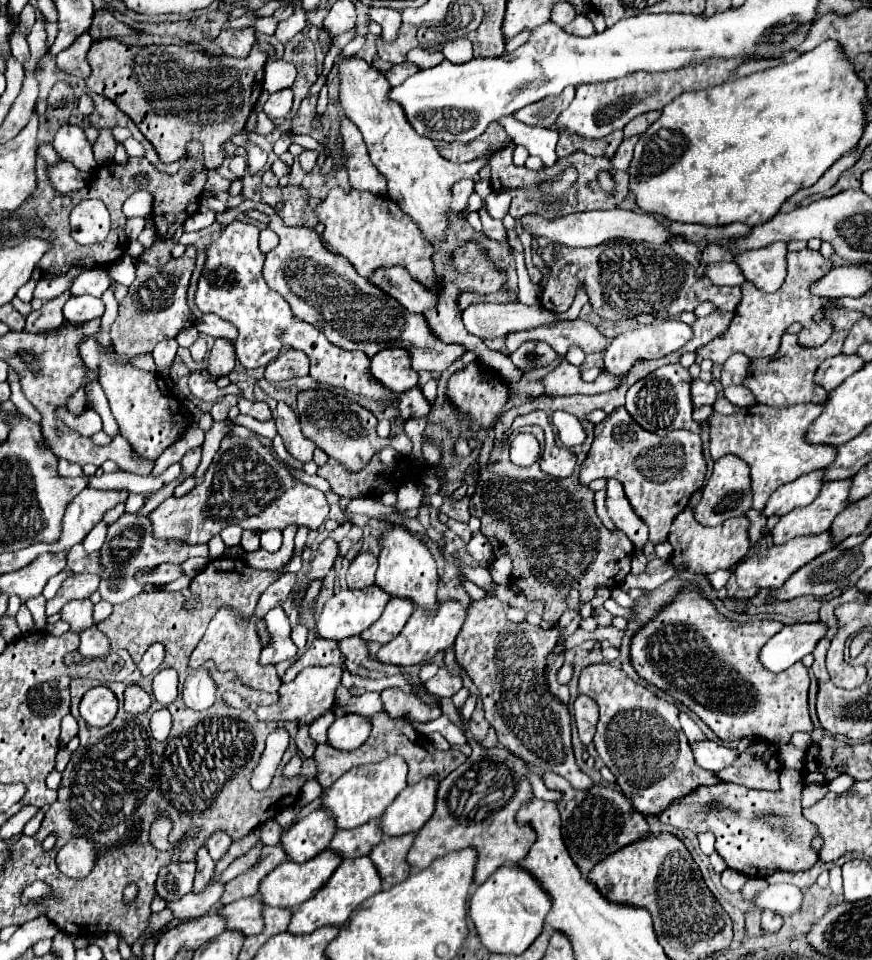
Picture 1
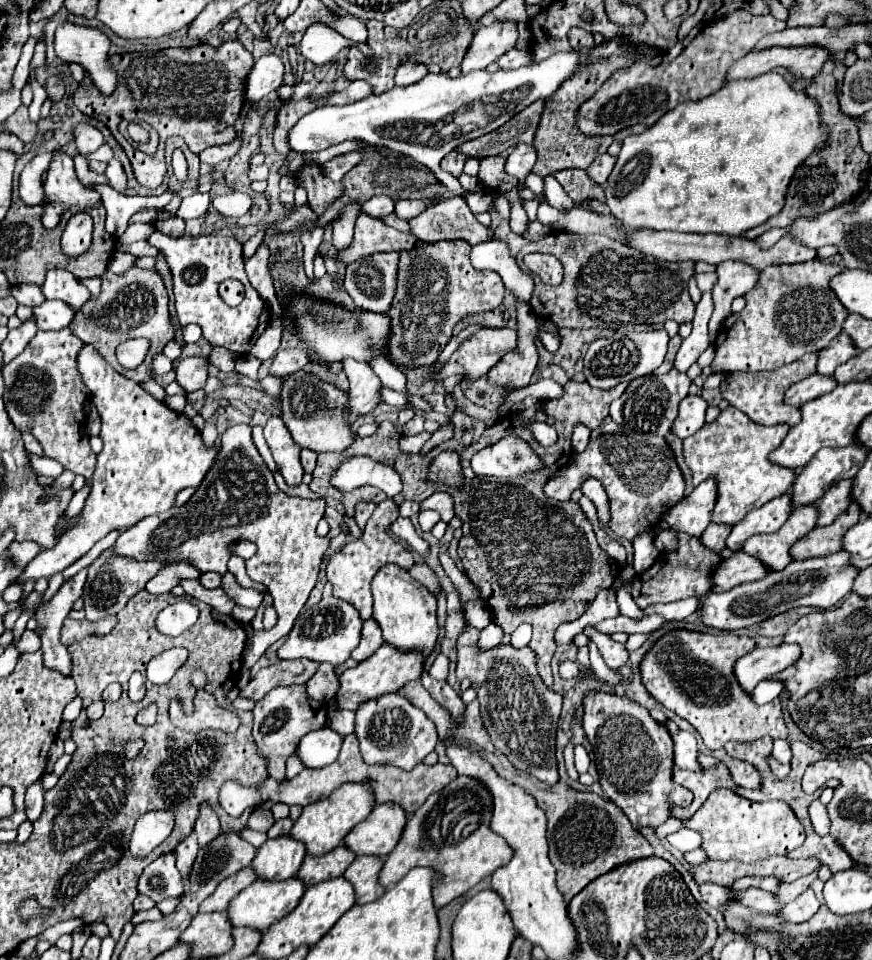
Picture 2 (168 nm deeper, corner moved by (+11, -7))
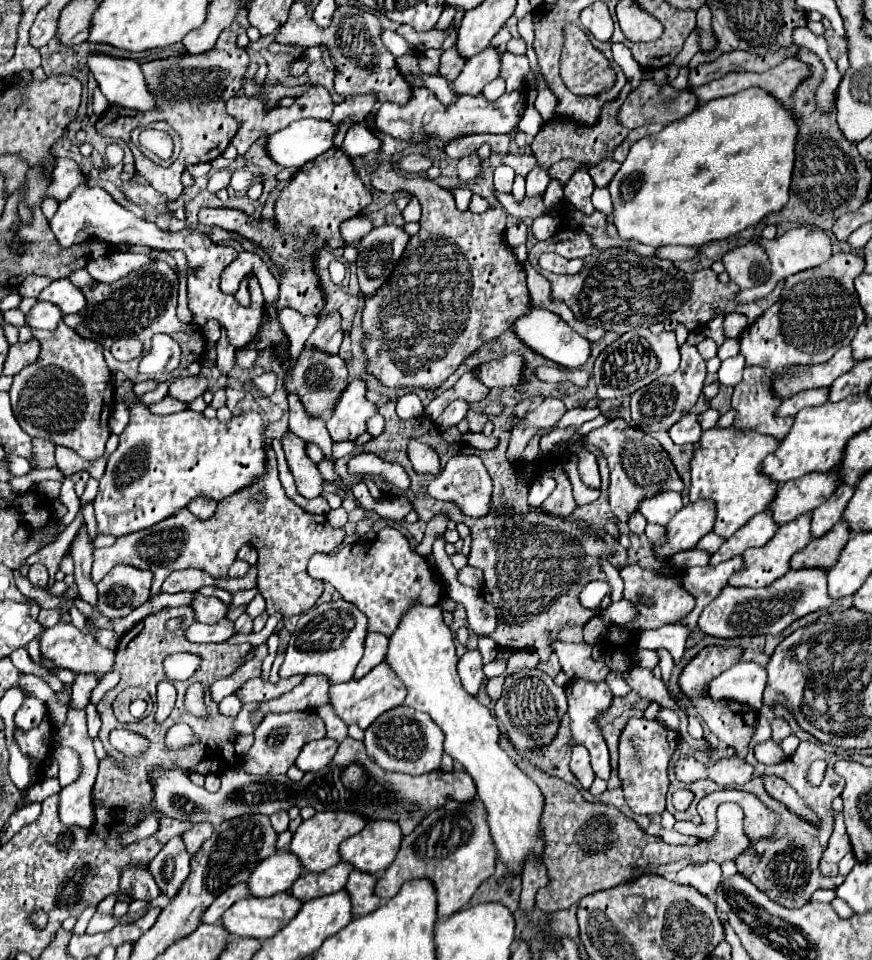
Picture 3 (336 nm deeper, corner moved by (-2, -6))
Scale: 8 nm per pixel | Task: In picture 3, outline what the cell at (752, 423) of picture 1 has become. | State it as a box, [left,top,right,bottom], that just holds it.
[689,427,779,539]

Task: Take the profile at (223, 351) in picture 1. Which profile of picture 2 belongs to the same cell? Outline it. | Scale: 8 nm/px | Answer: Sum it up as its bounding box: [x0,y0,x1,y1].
[176,358,208,392]

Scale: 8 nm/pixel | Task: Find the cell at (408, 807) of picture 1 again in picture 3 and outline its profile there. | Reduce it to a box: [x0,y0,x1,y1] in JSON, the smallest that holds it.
[339,821,401,875]

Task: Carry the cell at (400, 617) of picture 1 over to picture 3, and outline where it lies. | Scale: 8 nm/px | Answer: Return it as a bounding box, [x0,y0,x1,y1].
[353,633,389,679]

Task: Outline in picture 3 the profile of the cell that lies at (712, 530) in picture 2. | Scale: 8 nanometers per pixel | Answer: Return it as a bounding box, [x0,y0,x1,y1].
[697,533,723,555]

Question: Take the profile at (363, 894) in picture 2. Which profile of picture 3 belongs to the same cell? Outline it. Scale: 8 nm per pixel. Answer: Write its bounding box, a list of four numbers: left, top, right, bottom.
[345,871,381,917]

